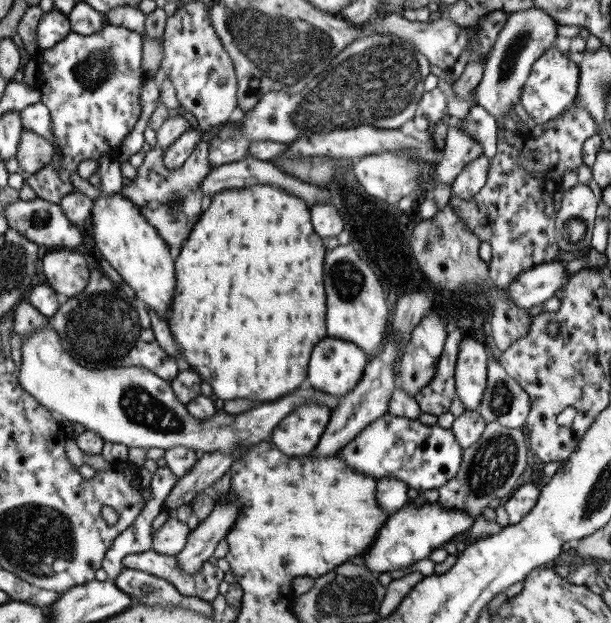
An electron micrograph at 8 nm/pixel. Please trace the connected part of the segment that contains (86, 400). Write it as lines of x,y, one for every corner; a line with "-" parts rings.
36,328
20,342
21,365
18,383
41,406
65,423
81,424
98,434
104,442
117,442
129,448
159,448
164,451
177,446
203,454
233,451
235,447
251,447
269,439
283,417
303,403
317,403
333,410
337,397
314,388
295,389
274,401
262,402
237,414
213,413
204,421
191,416
173,394
169,383
153,371
139,366
114,365
103,369
81,366
60,345
56,330

